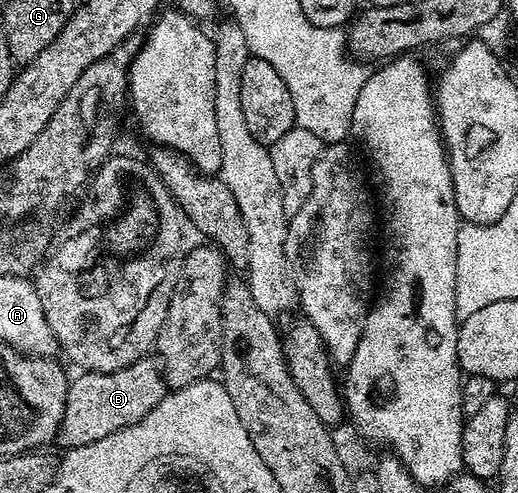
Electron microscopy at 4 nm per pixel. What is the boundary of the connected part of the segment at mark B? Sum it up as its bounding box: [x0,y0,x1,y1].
[55,355,167,451]

